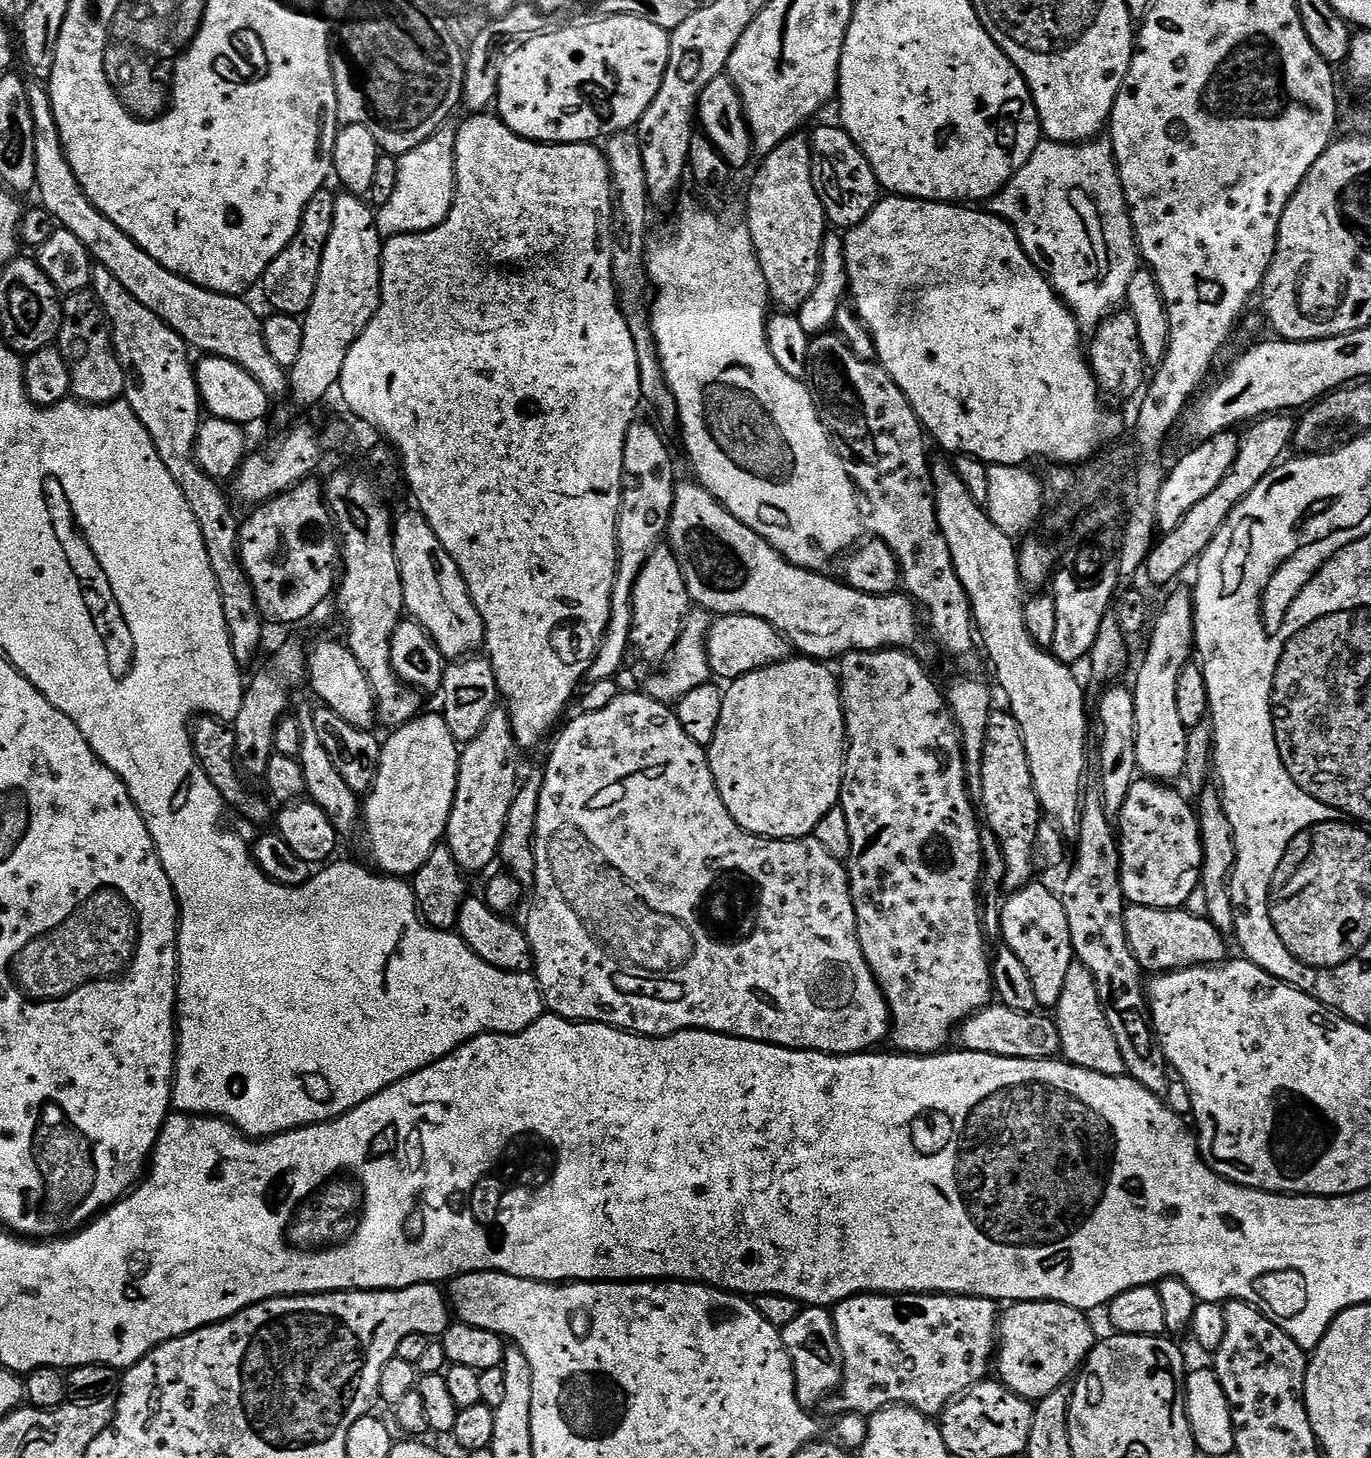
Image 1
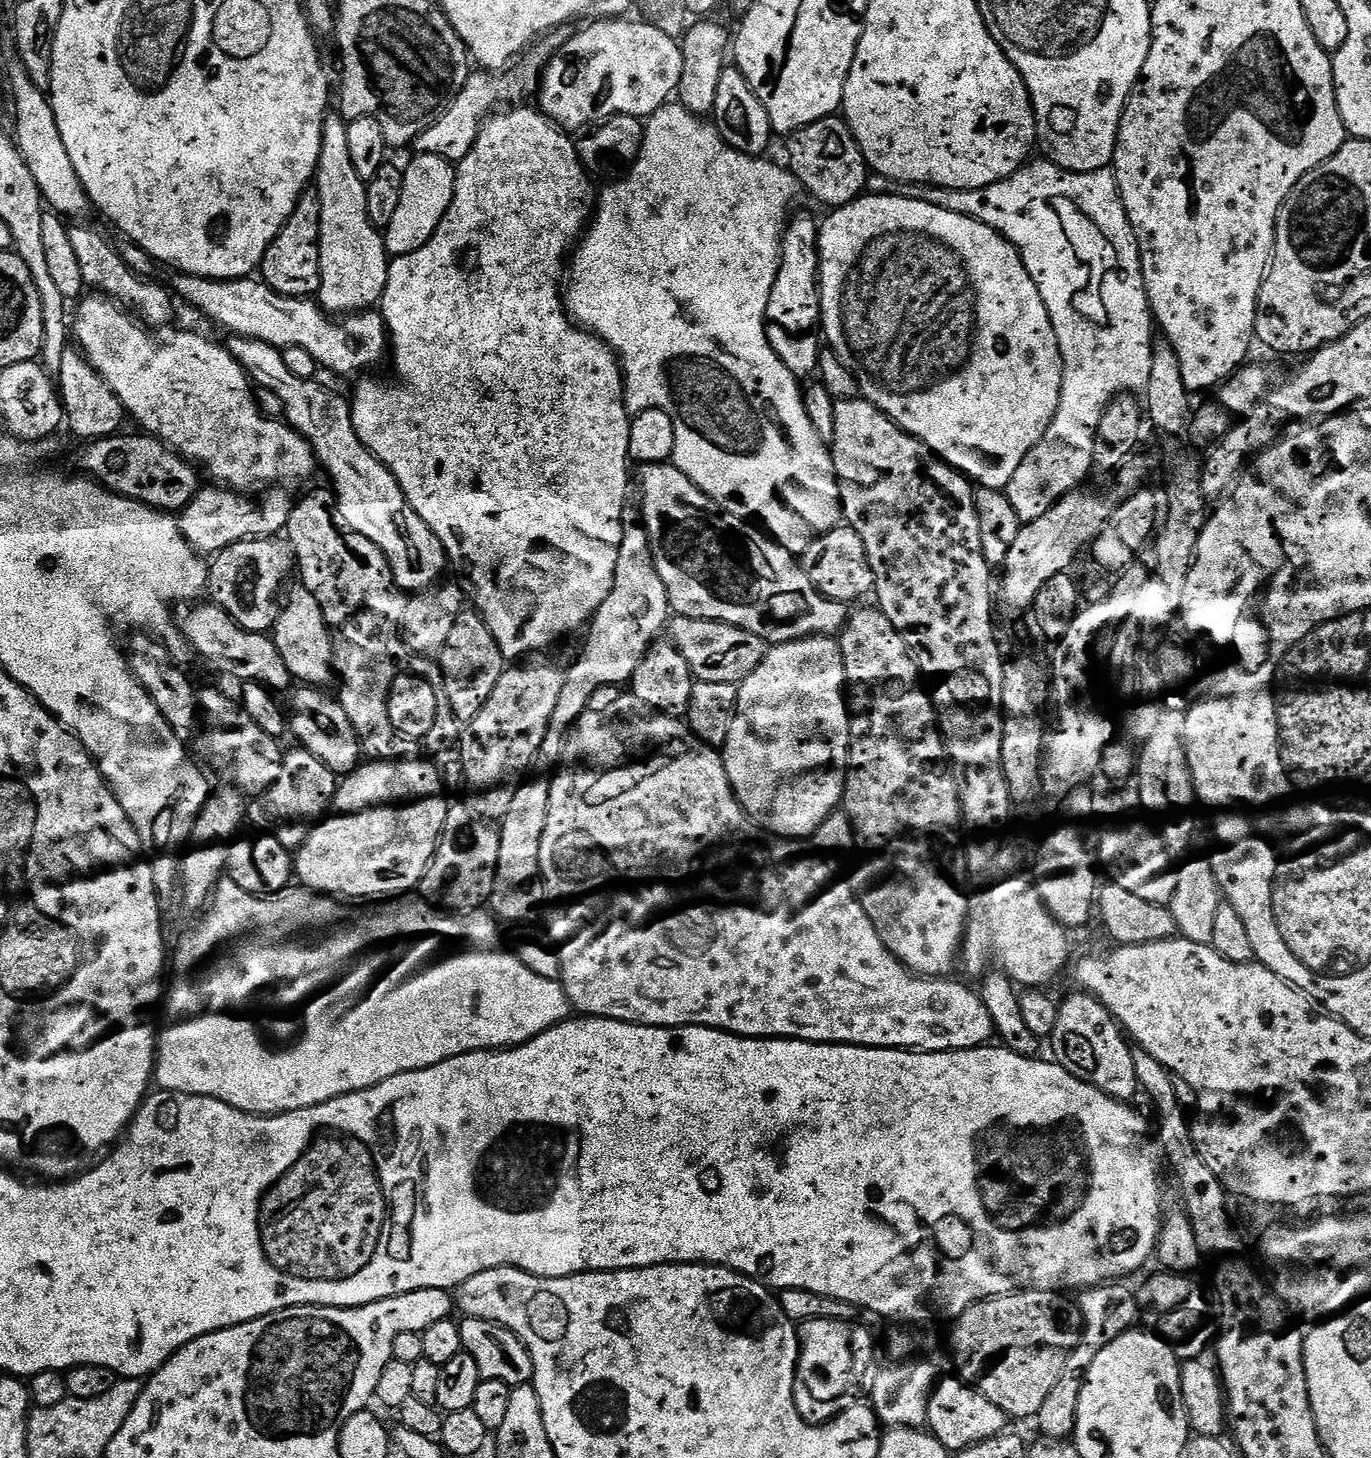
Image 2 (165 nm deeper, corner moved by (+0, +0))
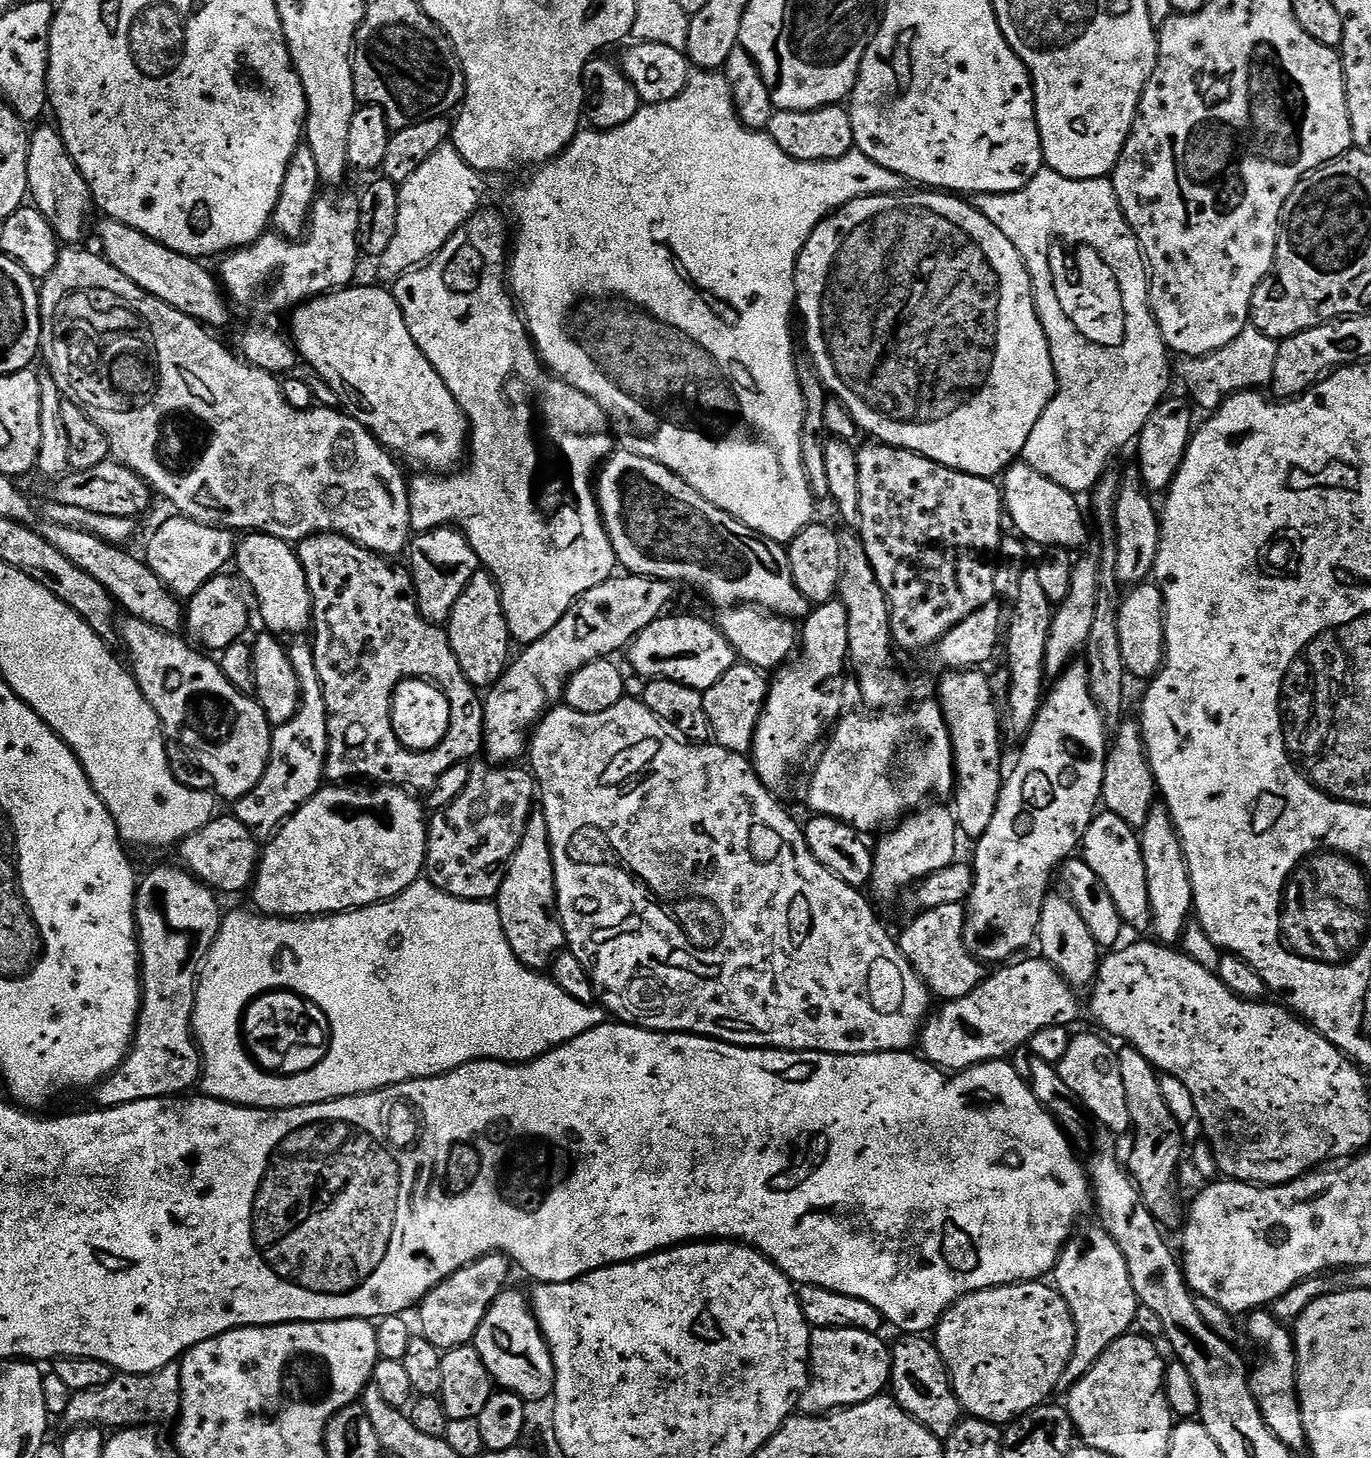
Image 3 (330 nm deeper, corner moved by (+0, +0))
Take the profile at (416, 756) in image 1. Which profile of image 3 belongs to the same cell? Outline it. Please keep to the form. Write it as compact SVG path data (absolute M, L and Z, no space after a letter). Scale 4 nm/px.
M352 786L321 787L263 845L256 878L250 885L255 911L267 917L285 918L351 912L354 908L393 900L399 892L421 879L428 853L428 820L423 806L416 801L419 799L402 788L369 788L372 788L369 792L355 792Z

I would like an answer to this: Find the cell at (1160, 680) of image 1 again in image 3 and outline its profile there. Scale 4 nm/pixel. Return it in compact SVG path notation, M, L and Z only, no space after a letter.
M1163 802L1153 804L1150 816L1146 818L1146 826L1139 829L1142 862L1146 862L1146 890L1150 890L1150 910L1152 911L1151 931L1156 932L1155 939L1165 946L1176 946L1181 943L1184 927L1190 923L1194 912L1192 902L1192 879L1188 863L1184 857L1184 848L1180 844L1180 835L1172 821L1172 815Z

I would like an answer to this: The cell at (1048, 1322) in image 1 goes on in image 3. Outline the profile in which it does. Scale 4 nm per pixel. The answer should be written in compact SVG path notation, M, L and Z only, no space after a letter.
M1025 1282L972 1292L953 1304L936 1325L936 1349L948 1367L948 1377L952 1379L961 1409L969 1417L1004 1426L1045 1403L1051 1397L1048 1395L1057 1391L1074 1350L1076 1323L1070 1314L1070 1306L1066 1306L1060 1293L1055 1287L1048 1285L1047 1288L1046 1285L1044 1282Z

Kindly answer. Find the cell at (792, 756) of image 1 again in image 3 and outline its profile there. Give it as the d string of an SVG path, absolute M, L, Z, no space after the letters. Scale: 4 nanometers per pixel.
M839 598L815 605L799 629L798 655L771 677L750 753L756 776L768 789L782 787L792 772L792 764L802 763L808 751L816 743L819 745L840 719L840 684L836 679L843 674L844 668L846 672L850 660L849 638L850 618Z

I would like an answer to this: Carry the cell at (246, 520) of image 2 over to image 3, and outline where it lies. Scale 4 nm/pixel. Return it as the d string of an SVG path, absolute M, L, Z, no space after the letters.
M172 514L156 528L148 540L146 563L150 570L178 598L190 598L206 586L210 578L221 575L236 555L237 537L227 528L212 528L189 516Z

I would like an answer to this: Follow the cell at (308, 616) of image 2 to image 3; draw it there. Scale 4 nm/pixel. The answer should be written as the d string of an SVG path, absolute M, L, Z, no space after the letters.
M254 532L245 537L245 540L241 539L236 545L234 568L236 564L235 571L250 592L252 587L251 595L254 600L256 595L256 600L260 603L260 616L268 627L265 629L281 638L296 638L304 634L304 631L307 633L312 623L312 595L297 549L289 541L279 540L264 532Z

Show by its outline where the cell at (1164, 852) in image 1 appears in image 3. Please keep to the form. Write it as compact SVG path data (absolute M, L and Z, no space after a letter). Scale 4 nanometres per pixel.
M1107 810L1095 815L1086 830L1082 845L1082 858L1094 874L1106 886L1110 898L1114 898L1114 906L1118 906L1118 914L1124 919L1129 929L1137 928L1140 932L1148 932L1152 926L1150 910L1150 890L1146 890L1146 862L1142 862L1142 850L1137 829L1126 826L1118 814Z

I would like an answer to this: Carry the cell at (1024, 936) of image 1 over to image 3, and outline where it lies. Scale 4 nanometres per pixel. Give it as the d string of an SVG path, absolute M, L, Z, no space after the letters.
M963 903L938 906L913 915L913 920L898 932L898 943L906 962L920 976L929 993L937 996L937 1001L947 1002L966 998L975 990L986 975L985 965L969 954L964 941L964 917L966 908Z

